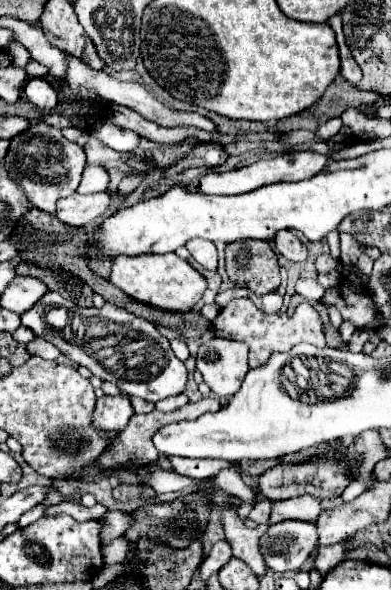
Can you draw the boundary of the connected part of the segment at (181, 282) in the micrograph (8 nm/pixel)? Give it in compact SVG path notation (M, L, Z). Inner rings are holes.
M146 254L136 258L120 256L112 264L110 282L130 298L166 312L190 312L208 288L204 276L176 254Z

